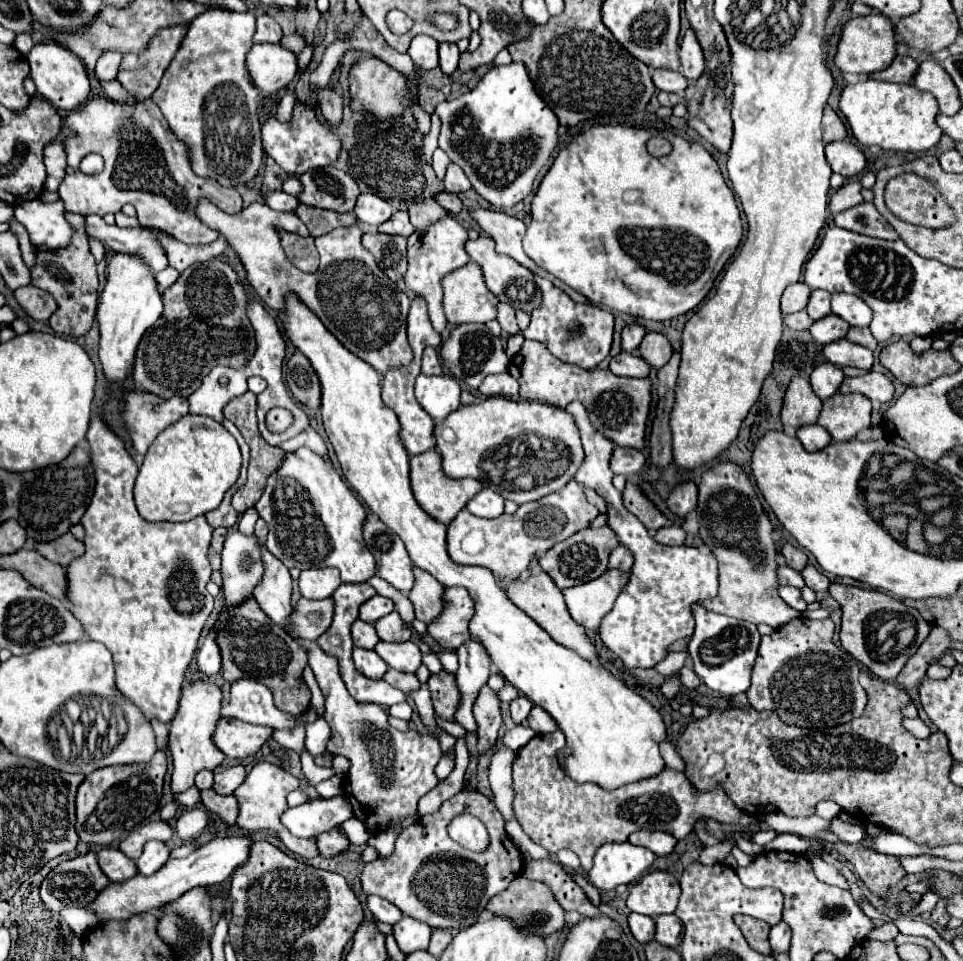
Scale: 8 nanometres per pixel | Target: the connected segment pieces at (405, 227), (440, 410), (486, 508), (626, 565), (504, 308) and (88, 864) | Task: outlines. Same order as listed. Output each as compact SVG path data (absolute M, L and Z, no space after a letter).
M394 212L390 216L390 220L386 220L384 224L378 226L378 232L384 232L384 234L400 234L400 236L410 236L414 232L412 224L410 224L410 218L408 218L408 212Z
M420 374L416 378L416 400L436 422L442 422L460 406L460 384L452 376Z
M482 488L480 494L476 494L466 504L466 510L480 518L496 518L504 512L504 498L500 498L500 494L490 488Z
M618 546L618 548L610 554L608 568L620 570L620 572L626 572L626 570L632 568L632 556L628 554L628 550L624 550L624 546Z
M498 304L498 318L496 318L502 326L502 332L508 332L508 334L518 334L520 328L516 324L516 318L514 318L514 308L508 306L508 304Z
M84 854L84 856L76 856L72 860L66 860L62 864L58 864L42 882L40 886L40 896L44 900L44 904L52 910L52 912L60 912L62 908L74 906L74 908L86 908L90 906L96 896L100 894L100 890L104 890L106 886L110 886L110 880L104 876L104 872L100 870L98 862L96 862L96 854Z

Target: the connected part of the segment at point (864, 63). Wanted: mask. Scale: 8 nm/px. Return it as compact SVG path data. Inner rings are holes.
M868 14L862 18L850 18L844 24L838 50L834 56L834 64L842 72L872 74L872 72L888 68L894 56L896 56L896 42L894 42L894 28L892 28L890 18L884 18L882 14Z

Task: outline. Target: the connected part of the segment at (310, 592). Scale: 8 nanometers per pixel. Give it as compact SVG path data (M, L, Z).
M310 568L310 570L302 570L300 578L298 578L298 586L300 586L300 594L304 598L312 598L312 600L322 600L322 598L330 598L332 592L336 590L336 586L340 586L340 574L336 568Z

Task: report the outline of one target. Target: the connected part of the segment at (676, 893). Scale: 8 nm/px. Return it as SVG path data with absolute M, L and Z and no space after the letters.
M664 870L650 872L636 882L628 894L628 908L632 912L646 916L672 914L678 906L680 898L680 882Z

